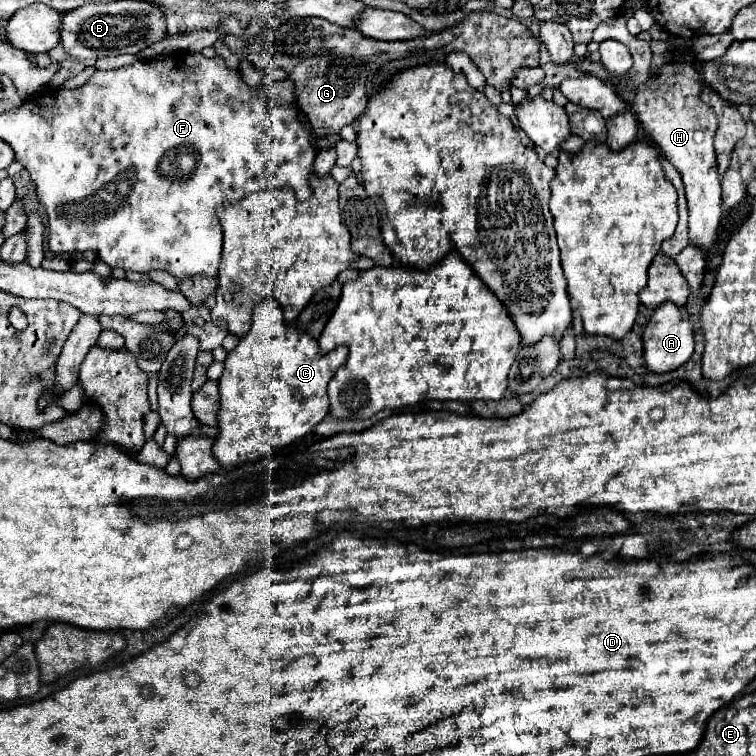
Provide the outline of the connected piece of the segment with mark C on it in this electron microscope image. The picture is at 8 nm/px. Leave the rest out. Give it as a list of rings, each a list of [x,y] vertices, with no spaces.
[[[267,298],[257,304],[253,310],[251,330],[241,338],[235,350],[231,350],[225,358],[225,370],[219,378],[219,394],[221,394],[221,410],[219,410],[219,438],[213,446],[213,456],[223,466],[237,466],[256,461],[259,457],[267,457],[274,452],[303,438],[317,426],[325,414],[329,412],[327,384],[333,378],[335,370],[347,360],[347,348],[337,346],[329,354],[319,352],[317,340],[313,340],[307,332],[285,324],[281,306],[277,300]]]

